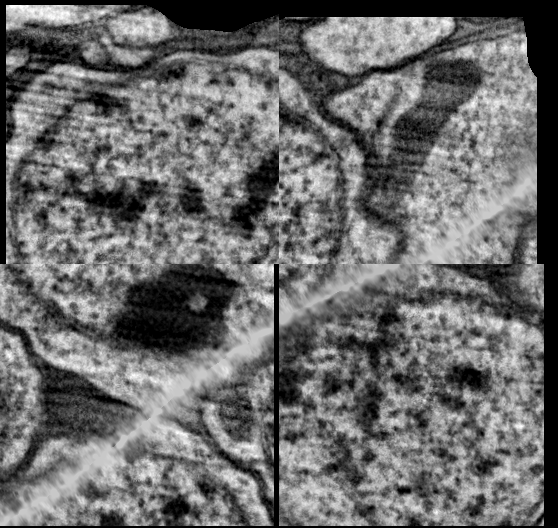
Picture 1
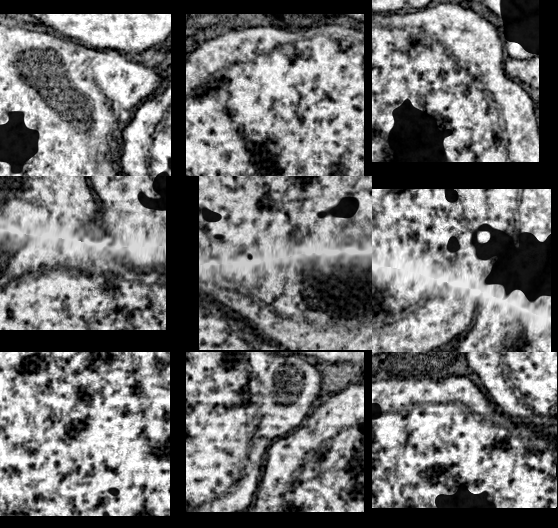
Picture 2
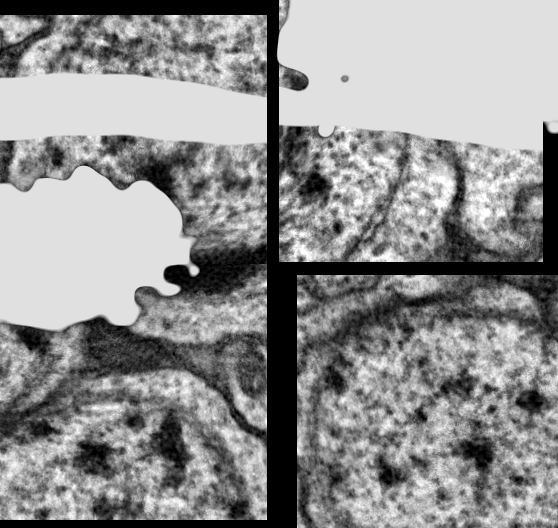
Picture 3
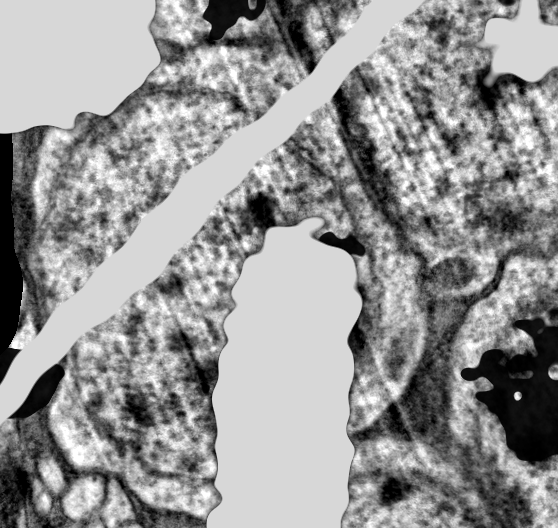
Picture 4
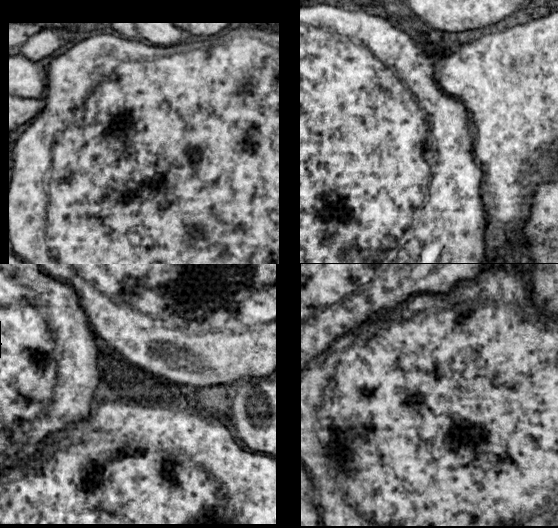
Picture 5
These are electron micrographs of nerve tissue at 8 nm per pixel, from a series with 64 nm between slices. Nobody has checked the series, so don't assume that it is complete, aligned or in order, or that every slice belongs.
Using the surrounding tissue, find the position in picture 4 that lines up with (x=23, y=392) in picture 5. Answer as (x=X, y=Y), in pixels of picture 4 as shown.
(x=435, y=510)

